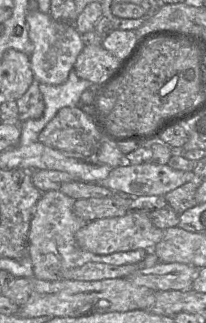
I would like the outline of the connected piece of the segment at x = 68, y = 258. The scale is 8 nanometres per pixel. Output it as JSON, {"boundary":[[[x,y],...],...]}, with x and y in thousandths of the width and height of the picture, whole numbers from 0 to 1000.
{"boundary":[[[257,588],[204,598],[184,619],[150,678],[136,749],[136,789],[170,861],[223,870],[330,867],[301,864],[311,839],[388,827],[422,811],[583,824],[675,814],[709,796],[714,774],[694,771],[519,789],[471,789],[393,771],[369,752],[364,724],[422,687],[354,656],[359,622],[301,594]]]}

